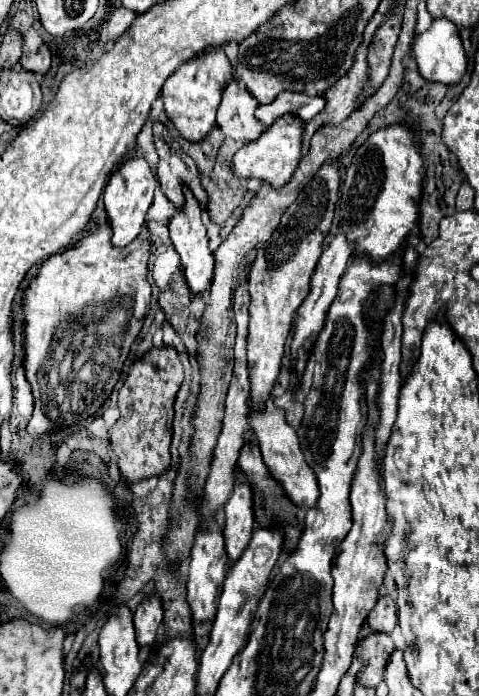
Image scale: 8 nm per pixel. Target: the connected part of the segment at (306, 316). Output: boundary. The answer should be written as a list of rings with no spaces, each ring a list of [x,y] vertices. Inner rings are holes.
[[[335,235],[327,245],[325,251],[321,253],[321,259],[315,267],[313,279],[311,279],[311,291],[305,297],[305,301],[299,307],[299,317],[295,323],[295,335],[293,335],[293,343],[291,343],[291,359],[297,359],[297,351],[305,345],[307,337],[317,335],[323,329],[323,321],[325,321],[325,313],[329,309],[329,305],[333,303],[335,295],[337,295],[337,285],[341,279],[341,273],[345,273],[347,269],[347,259],[353,255],[353,245],[345,239],[345,235]]]

